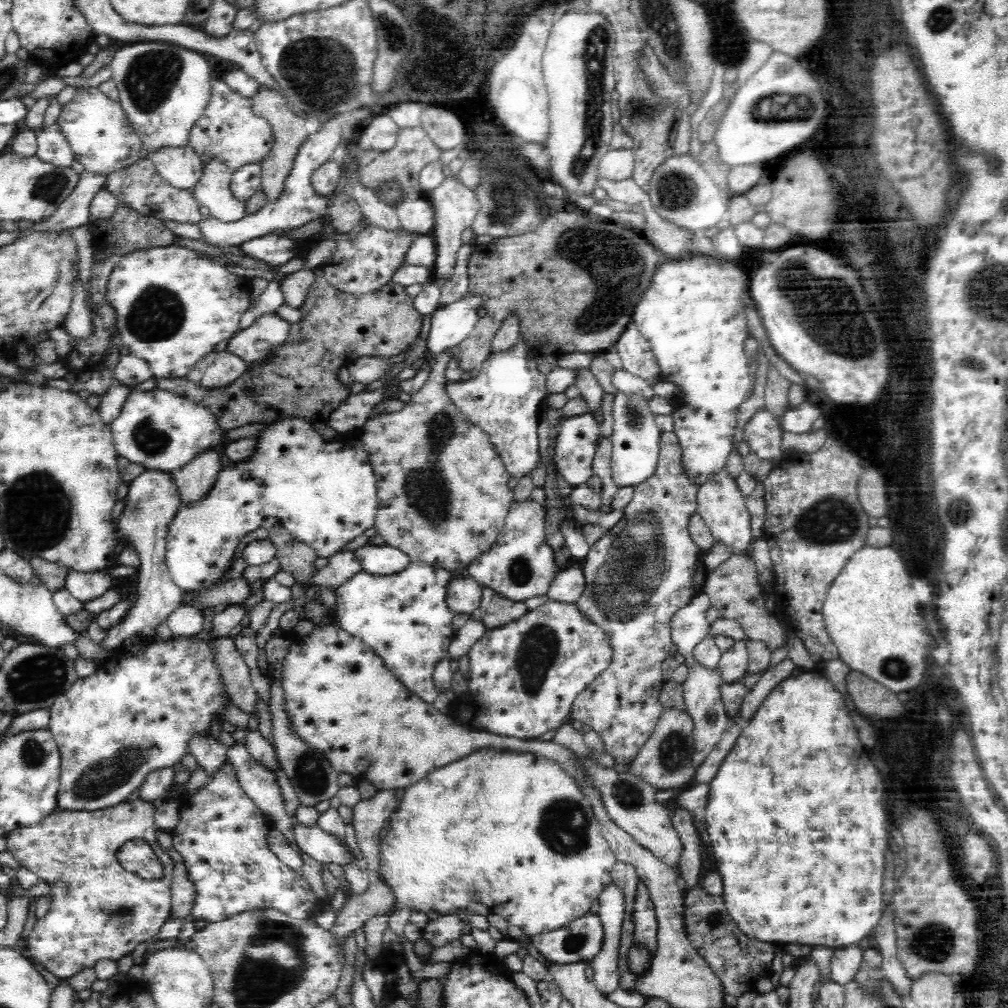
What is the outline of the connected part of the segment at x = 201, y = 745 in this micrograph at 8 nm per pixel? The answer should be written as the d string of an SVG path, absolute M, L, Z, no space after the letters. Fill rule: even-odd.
M198 735L191 738L189 747L192 756L209 777L219 770L224 763L229 763L228 749L211 735Z

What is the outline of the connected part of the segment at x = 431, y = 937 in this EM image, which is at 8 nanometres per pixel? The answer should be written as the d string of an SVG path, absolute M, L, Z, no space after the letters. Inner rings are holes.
M456 913L440 915L438 918L428 921L420 930L420 938L434 948L446 946L448 942L454 942L462 935L463 926L466 925Z

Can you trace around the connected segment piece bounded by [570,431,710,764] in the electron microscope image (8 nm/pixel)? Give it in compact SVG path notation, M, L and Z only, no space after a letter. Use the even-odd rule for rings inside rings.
M672 431L661 432L660 441L658 444L658 460L656 460L656 470L652 472L652 476L649 476L645 481L642 481L638 486L635 486L632 490L632 500L625 506L623 515L618 522L616 522L612 528L608 529L606 533L599 538L596 542L590 545L588 554L584 561L578 563L585 576L585 590L583 594L578 598L576 604L578 604L578 610L582 611L582 614L586 615L586 618L590 618L594 621L594 625L598 625L599 628L607 634L607 638L611 642L613 657L611 663L603 670L595 679L591 682L576 698L571 706L571 720L581 720L584 725L592 727L592 731L598 733L602 742L604 742L604 748L608 755L613 756L615 764L628 764L632 762L633 757L636 756L638 750L642 748L646 740L650 739L650 736L654 733L657 726L658 719L663 713L661 702L659 701L659 694L661 687L665 682L662 677L662 662L669 657L670 650L672 650L673 642L670 636L670 625L674 614L678 610L681 610L684 606L692 601L692 598L699 596L703 593L704 584L706 584L707 574L709 569L706 567L703 561L703 554L699 549L699 546L693 542L689 531L689 520L692 515L698 513L698 487L694 485L694 482L690 481L690 478L686 477L686 470L682 469L682 449L679 444L679 439Z

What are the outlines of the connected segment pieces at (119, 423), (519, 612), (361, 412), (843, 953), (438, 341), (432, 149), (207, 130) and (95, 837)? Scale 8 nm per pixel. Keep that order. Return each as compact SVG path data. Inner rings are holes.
M132 389L120 408L120 414L109 425L119 456L142 464L145 469L172 474L182 469L194 454L219 448L226 441L225 430L205 406L160 389Z
M483 588L481 602L475 615L488 630L503 627L520 620L529 612L525 602L512 602L498 595L494 590Z
M384 389L374 391L362 391L360 394L352 395L342 401L338 408L330 412L326 422L330 428L334 428L339 433L348 433L349 431L359 431L368 420L368 414L372 408L384 398Z
M856 943L833 949L829 980L840 984L840 986L852 981L861 965L862 953L863 950Z
M467 295L460 300L449 304L440 304L430 317L430 330L426 338L426 350L424 354L430 354L432 358L446 349L454 348L461 343L473 331L478 322L479 315L476 310L482 306L482 297Z
M406 128L401 130L397 135L396 143L390 150L384 152L372 153L369 147L363 142L360 146L350 148L350 155L353 157L353 162L348 167L341 168L341 180L338 186L334 188L331 196L338 193L350 193L352 180L357 180L364 187L378 188L380 184L388 183L389 181L398 181L403 192L407 192L405 196L415 198L423 195L423 191L419 183L420 168L424 164L434 160L438 161L441 151L429 140L424 130L418 128Z
M226 81L211 83L211 100L202 117L190 132L189 146L204 164L209 158L220 158L222 163L236 172L242 166L260 163L273 148L273 133L269 122L255 114L251 100L232 90Z
M140 798L132 803L118 803L116 806L92 811L64 810L57 808L52 814L50 814L50 816L43 818L36 824L6 833L6 851L9 852L16 861L18 861L18 865L20 865L21 868L32 870L34 874L38 874L38 878L42 878L44 882L47 882L50 886L52 886L52 894L50 894L50 896L52 896L52 908L48 910L47 914L43 918L36 921L35 927L29 934L28 946L30 954L34 956L35 960L44 966L48 973L53 974L54 977L62 978L74 976L77 972L80 972L82 968L88 968L88 966L93 967L94 962L102 961L102 958L105 958L105 960L118 961L119 958L122 958L122 956L132 953L134 948L136 948L140 942L144 942L144 940L148 940L148 938L151 938L152 940L155 939L159 933L160 926L162 926L164 922L166 922L166 918L170 916L172 908L172 889L170 884L172 882L172 870L175 863L171 860L168 853L166 853L166 850L164 850L156 840L156 836L154 835L154 813L155 809L152 803L142 801ZM136 839L142 839L146 841L150 847L152 847L152 851L156 853L158 861L162 864L162 877L158 879L142 880L142 877L132 876L132 873L126 871L125 868L119 864L116 855L117 850L120 849L120 846L122 846L124 842Z

